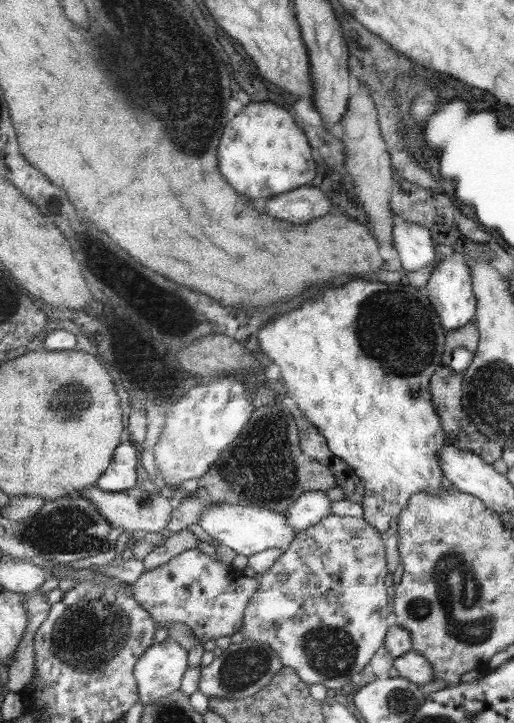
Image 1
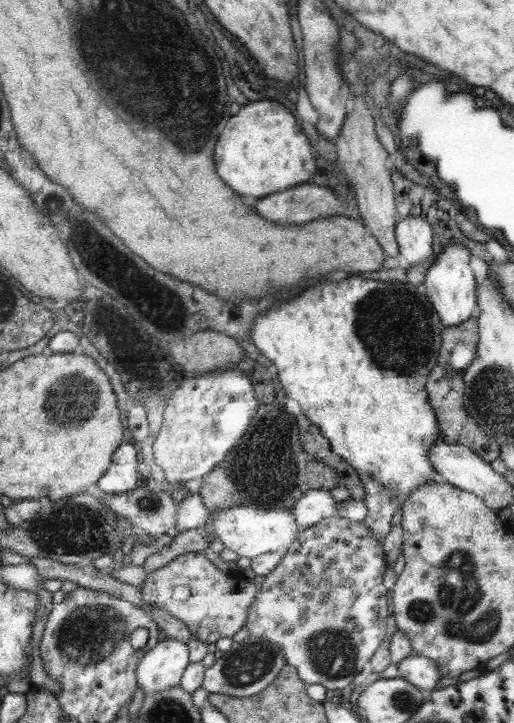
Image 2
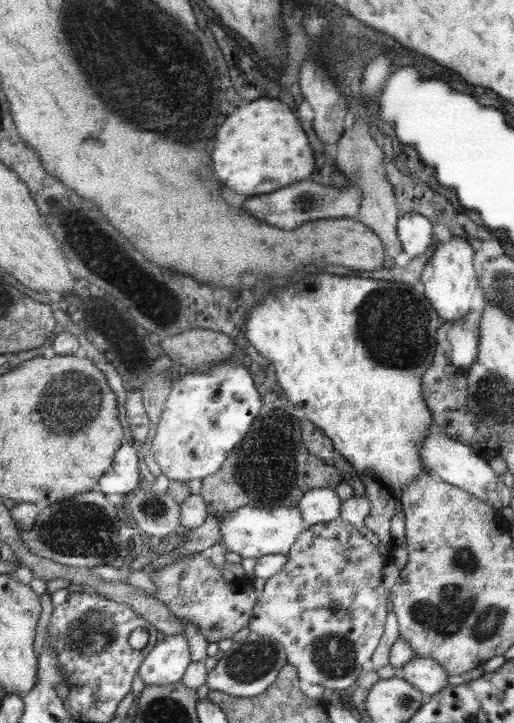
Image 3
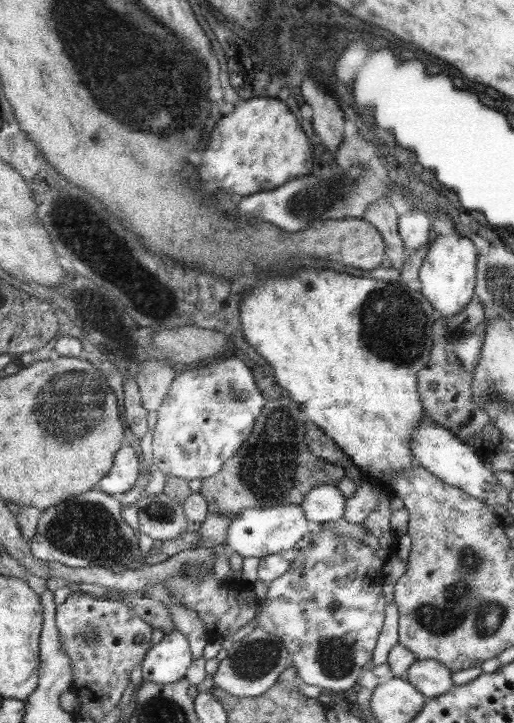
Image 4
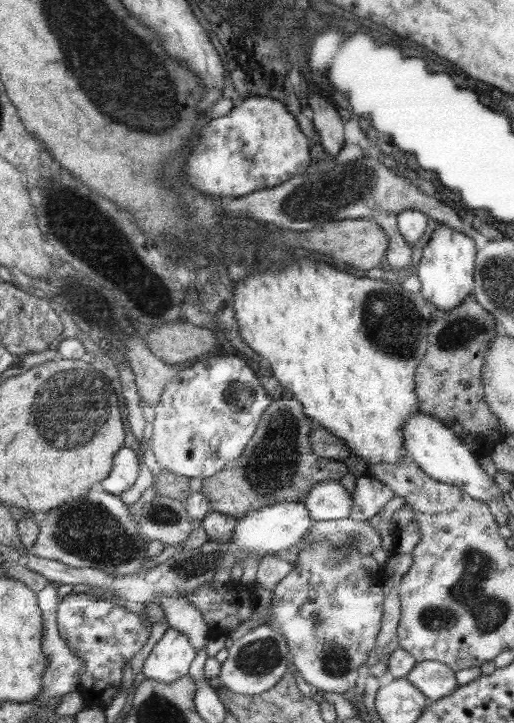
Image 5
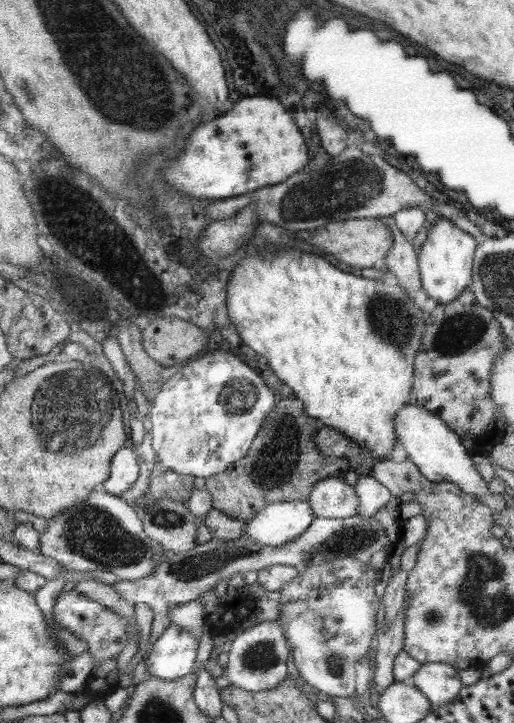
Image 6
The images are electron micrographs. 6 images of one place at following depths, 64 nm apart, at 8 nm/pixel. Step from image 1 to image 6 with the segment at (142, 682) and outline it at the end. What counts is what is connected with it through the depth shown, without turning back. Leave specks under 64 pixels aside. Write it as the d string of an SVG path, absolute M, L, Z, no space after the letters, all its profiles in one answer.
M169 625L151 645L147 663L149 677L172 681L191 673L197 640L177 625Z

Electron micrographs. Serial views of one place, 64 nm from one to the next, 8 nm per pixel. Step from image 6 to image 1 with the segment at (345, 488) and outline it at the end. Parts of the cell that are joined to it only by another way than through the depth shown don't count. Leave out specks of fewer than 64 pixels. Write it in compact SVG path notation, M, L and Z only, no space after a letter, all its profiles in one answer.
M309 491L301 494L283 513L293 532L297 533L317 524L325 516L329 516L329 504L331 501L327 499L324 491Z

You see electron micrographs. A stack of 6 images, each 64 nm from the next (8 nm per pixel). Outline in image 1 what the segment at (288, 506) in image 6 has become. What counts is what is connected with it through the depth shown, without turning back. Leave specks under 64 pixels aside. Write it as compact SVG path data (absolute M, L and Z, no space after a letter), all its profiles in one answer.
M203 505L197 524L218 544L230 548L235 554L246 557L268 548L287 546L295 536L284 513L277 513L272 508L257 508L257 506Z

